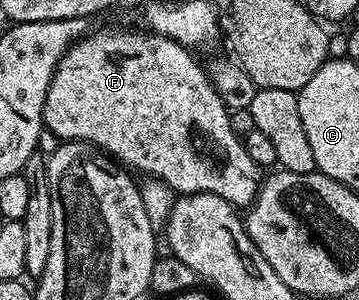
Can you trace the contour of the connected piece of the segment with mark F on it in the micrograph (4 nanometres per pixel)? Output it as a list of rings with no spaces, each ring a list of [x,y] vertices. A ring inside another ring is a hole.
[[[104,29],[101,33],[95,31],[89,32],[80,38],[75,45],[69,49],[67,55],[58,63],[58,67],[52,76],[52,82],[46,95],[44,104],[44,129],[53,133],[61,142],[65,141],[87,141],[89,145],[103,151],[107,156],[115,159],[121,166],[135,171],[137,174],[145,173],[143,176],[148,179],[155,179],[166,183],[178,195],[187,195],[190,193],[209,193],[218,195],[226,199],[232,205],[237,207],[247,207],[251,205],[252,200],[256,198],[257,191],[260,190],[262,180],[262,170],[260,166],[246,155],[241,134],[236,133],[231,125],[231,112],[224,98],[212,84],[212,78],[207,68],[200,66],[195,61],[193,50],[186,48],[185,45],[179,45],[174,39],[166,39],[162,35],[151,31],[144,33],[135,33],[132,29]]]

